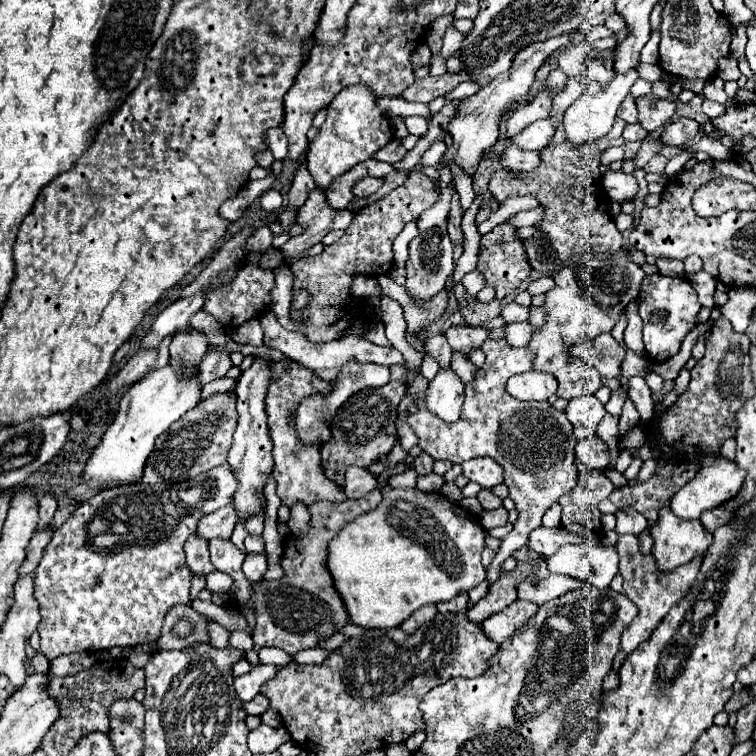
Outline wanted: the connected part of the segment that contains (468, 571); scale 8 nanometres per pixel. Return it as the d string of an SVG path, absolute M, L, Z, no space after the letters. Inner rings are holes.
M386 488L382 496L376 510L358 516L332 538L328 554L328 570L336 590L342 594L350 622L362 628L398 628L418 608L454 600L460 592L470 592L486 578L486 568L480 562L484 528L480 528L476 516L440 492Z

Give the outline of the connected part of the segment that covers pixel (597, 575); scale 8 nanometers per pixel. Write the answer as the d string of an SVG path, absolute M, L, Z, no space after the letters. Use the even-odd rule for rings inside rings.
M564 544L548 560L548 570L564 574L592 584L598 590L610 586L618 574L618 552L616 548L594 546L594 544Z

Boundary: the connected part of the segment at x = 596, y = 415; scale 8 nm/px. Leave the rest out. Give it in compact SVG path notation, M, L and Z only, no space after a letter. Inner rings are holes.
M586 394L586 396L578 396L574 400L568 402L566 406L566 416L574 426L586 426L592 432L596 432L598 422L604 418L604 404L594 396L594 394Z

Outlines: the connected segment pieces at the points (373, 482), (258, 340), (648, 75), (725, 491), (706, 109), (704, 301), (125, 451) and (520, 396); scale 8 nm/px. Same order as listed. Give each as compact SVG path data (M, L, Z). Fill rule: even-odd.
M350 466L346 470L346 486L344 492L348 498L362 498L368 492L372 492L378 486L378 480L374 474L370 474L366 468Z
M258 319L245 322L240 328L233 330L231 338L240 344L252 344L259 347L263 345L263 329Z
M640 64L638 74L640 74L640 78L644 78L648 82L654 82L662 76L662 68L658 64Z
M718 456L718 458L708 458L708 460L702 464L702 468L696 472L696 476L694 476L690 482L686 482L686 484L674 494L674 498L672 498L672 502L670 502L670 508L672 508L672 512L674 512L678 518L682 518L682 520L700 518L702 512L706 512L706 510L710 510L710 508L716 508L716 506L724 504L726 500L734 498L736 492L740 490L742 482L744 482L744 476L746 476L744 470L740 470L734 462L724 460L722 456Z
M704 100L704 102L702 102L702 112L704 112L708 118L716 118L716 116L724 114L724 104L714 102L714 100Z
M700 270L693 274L689 280L693 288L696 290L699 302L702 306L710 310L715 308L713 294L716 290L717 280L704 270Z
M168 364L160 370L150 372L144 380L134 384L120 400L120 410L104 432L100 444L92 450L86 466L82 470L82 484L92 490L112 488L118 484L138 482L144 474L144 464L156 444L156 438L164 434L172 422L176 422L182 414L192 410L200 402L200 384L198 370L184 366L184 374L192 376L192 380L182 382L174 368Z
M524 372L508 380L508 394L516 400L548 400L558 388L556 378L542 372Z

